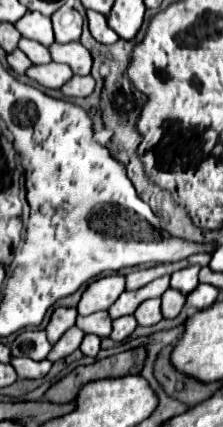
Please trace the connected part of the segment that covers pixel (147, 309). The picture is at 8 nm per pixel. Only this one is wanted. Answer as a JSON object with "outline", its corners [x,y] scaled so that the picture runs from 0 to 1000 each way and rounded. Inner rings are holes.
{"outline":[[[664,700],[646,705],[610,733],[601,733],[619,761],[700,761],[717,747],[726,747],[726,733],[717,733],[717,700]]]}

